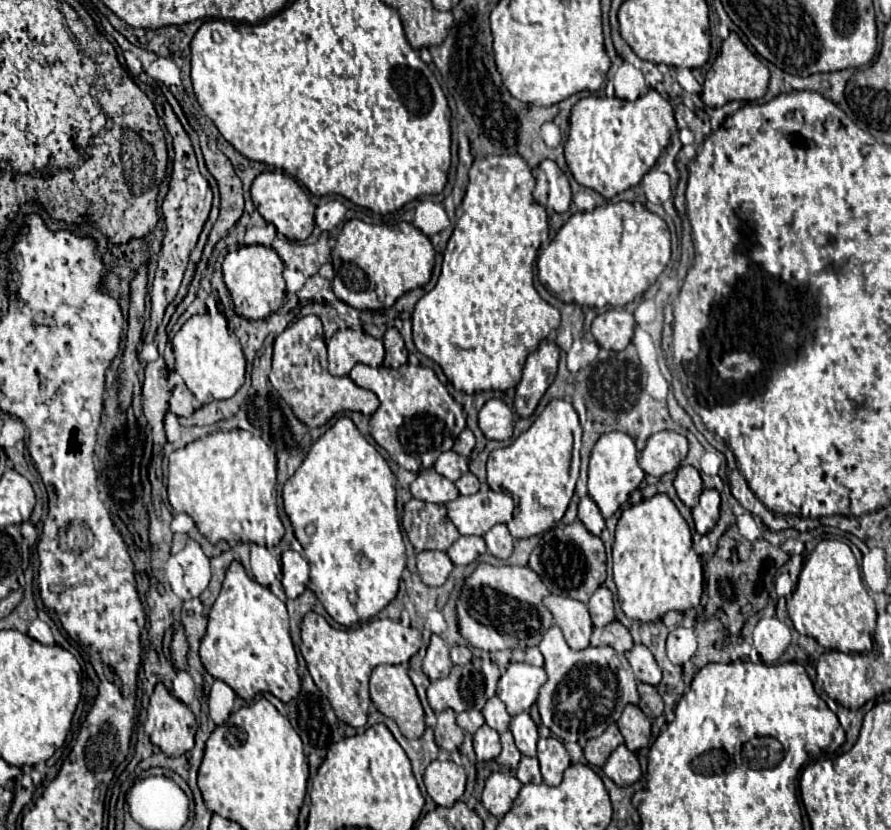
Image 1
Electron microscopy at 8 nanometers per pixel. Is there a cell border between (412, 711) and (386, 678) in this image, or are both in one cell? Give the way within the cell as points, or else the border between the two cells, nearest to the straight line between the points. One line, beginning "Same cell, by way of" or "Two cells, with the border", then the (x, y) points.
Same cell, by way of (403, 694)

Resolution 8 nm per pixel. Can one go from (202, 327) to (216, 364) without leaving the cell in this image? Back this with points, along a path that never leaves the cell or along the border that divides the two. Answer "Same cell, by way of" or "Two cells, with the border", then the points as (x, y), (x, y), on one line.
Same cell, by way of (212, 348)

